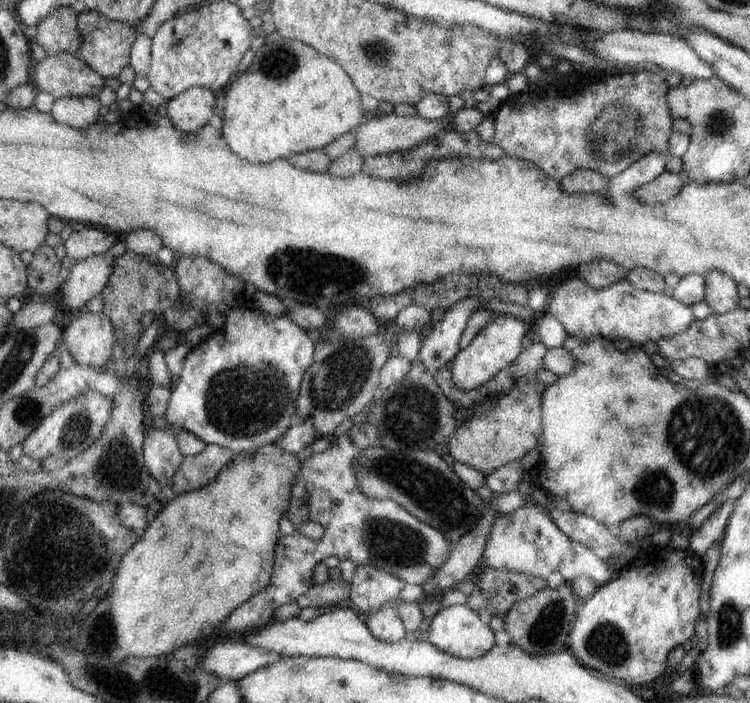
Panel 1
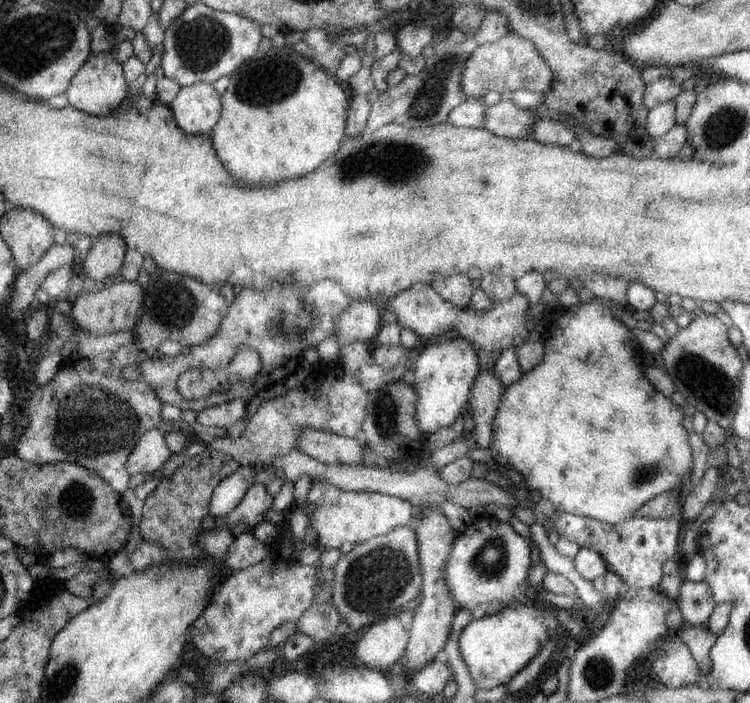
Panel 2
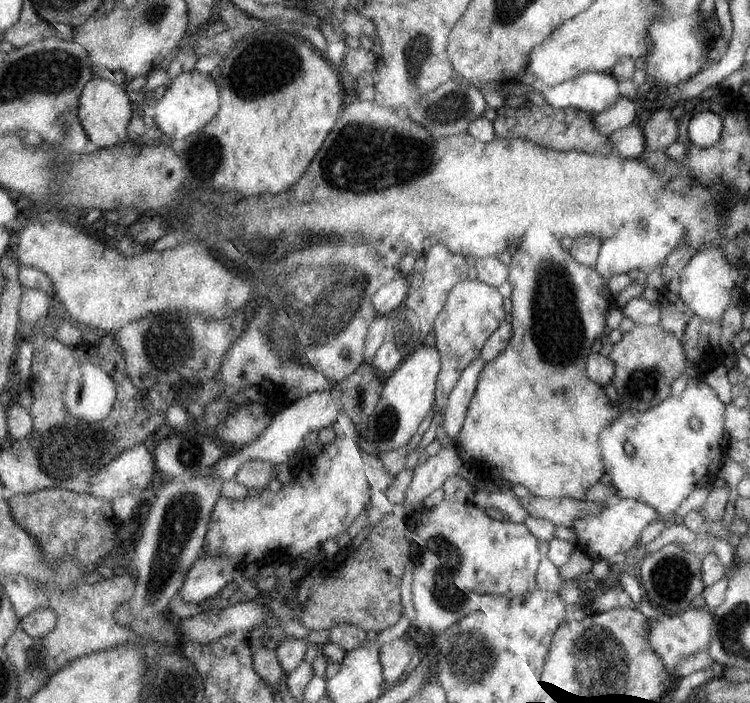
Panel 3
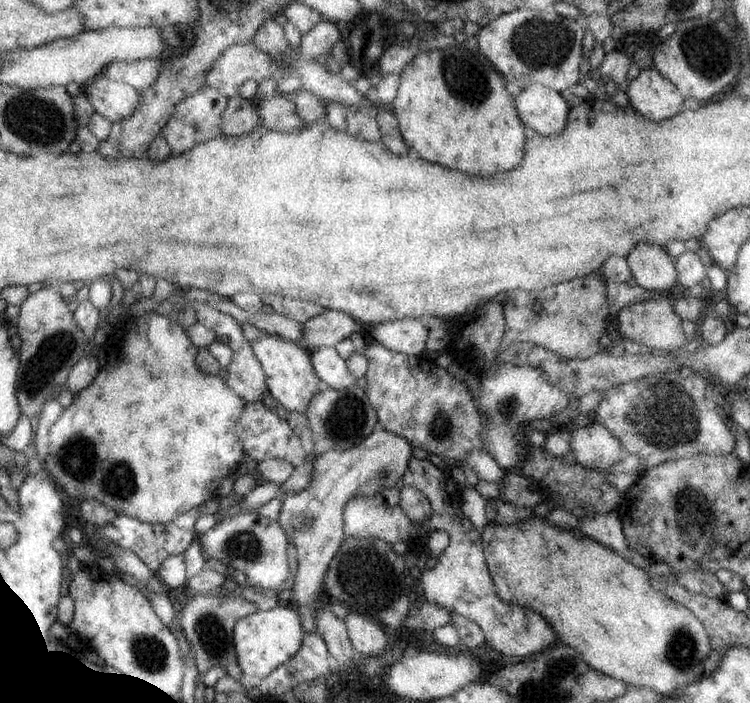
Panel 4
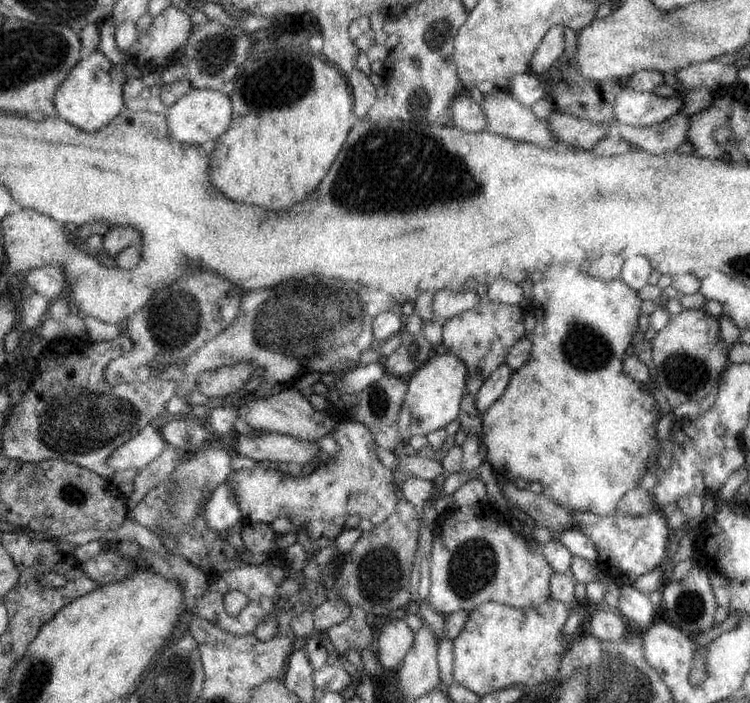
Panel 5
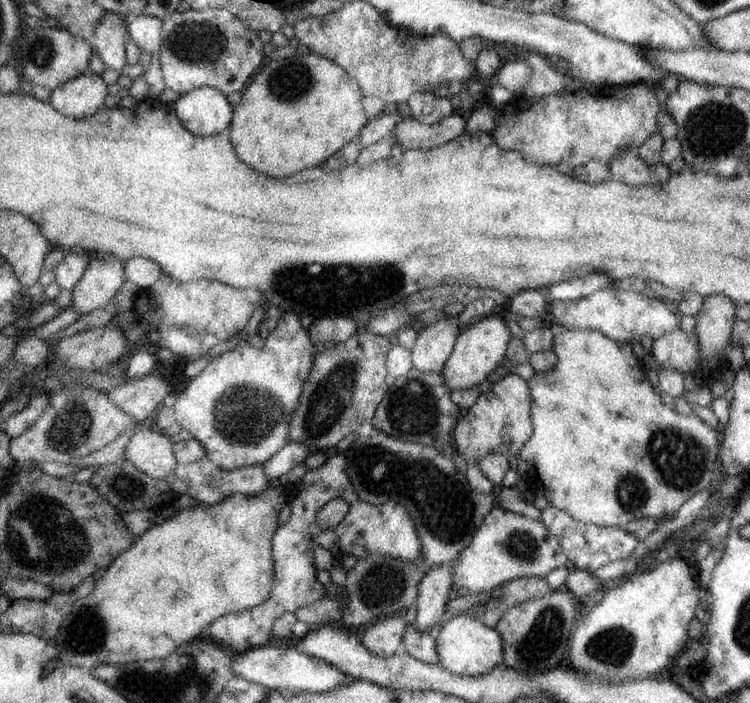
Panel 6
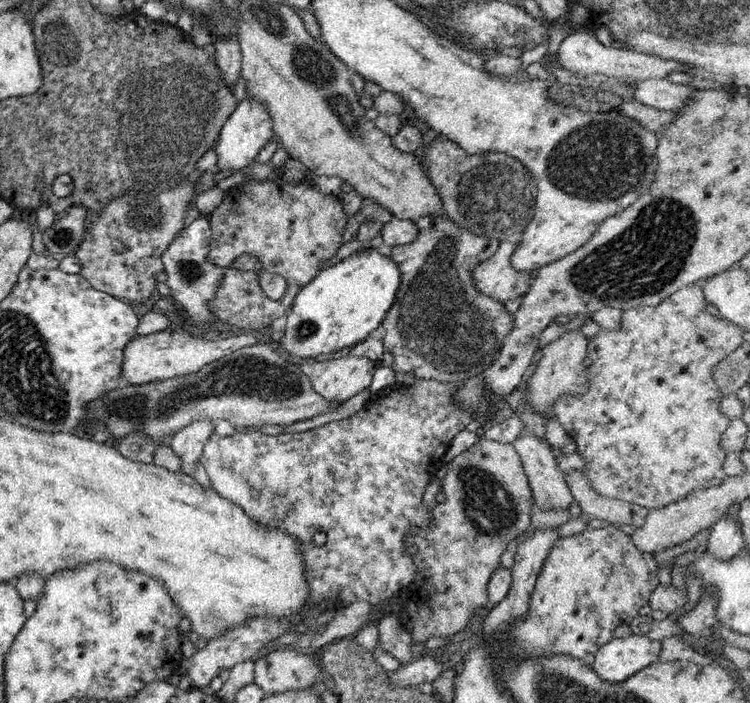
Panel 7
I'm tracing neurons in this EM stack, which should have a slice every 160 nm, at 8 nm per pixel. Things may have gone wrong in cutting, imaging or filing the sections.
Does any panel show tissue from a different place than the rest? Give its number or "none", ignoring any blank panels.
7

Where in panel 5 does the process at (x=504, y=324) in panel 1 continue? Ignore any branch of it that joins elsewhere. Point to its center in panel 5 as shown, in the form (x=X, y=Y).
(x=437, y=389)

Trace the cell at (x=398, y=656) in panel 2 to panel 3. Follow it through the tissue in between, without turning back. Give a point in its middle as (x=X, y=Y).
(x=395, y=656)

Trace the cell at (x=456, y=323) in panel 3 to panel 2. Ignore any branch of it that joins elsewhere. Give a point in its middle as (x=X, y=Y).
(x=420, y=306)

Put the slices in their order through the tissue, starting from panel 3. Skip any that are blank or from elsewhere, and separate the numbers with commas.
3, 5, 2, 4, 6, 1

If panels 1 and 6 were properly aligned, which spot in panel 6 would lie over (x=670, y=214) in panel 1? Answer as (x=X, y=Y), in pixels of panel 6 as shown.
(x=675, y=216)

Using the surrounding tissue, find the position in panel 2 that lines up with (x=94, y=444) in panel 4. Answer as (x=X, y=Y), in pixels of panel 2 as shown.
(x=667, y=448)

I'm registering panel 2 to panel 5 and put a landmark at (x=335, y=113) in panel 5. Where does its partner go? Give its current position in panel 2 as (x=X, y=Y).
(x=325, y=117)

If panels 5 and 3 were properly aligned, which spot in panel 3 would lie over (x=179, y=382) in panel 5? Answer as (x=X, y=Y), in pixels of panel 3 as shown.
(x=181, y=400)

